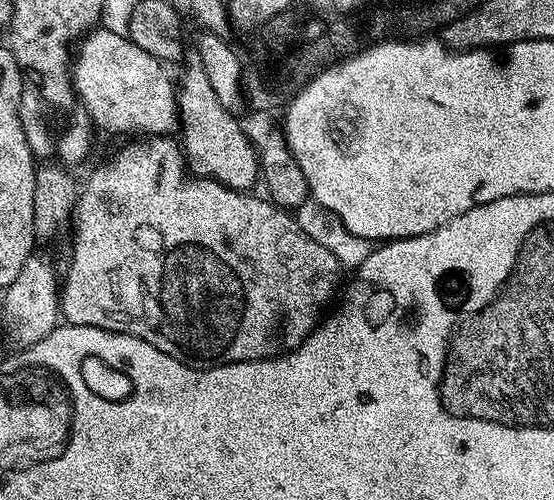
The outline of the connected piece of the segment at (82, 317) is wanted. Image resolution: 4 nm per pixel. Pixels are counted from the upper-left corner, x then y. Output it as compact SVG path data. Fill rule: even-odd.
M142 138L139 141L139 144L130 144L127 148L120 149L107 164L100 165L87 178L86 184L84 180L84 187L78 193L76 223L72 228L74 257L71 258L70 269L66 272L66 282L64 278L60 288L61 319L76 326L96 326L100 330L123 332L136 338L144 338L144 342L152 342L156 350L185 364L202 368L215 368L221 364L235 364L245 360L265 360L284 352L293 352L301 346L331 307L330 299L338 288L338 279L344 275L344 269L338 263L336 255L308 238L295 217L289 211L271 204L269 199L261 195L254 196L249 191L229 188L220 181L191 178L183 150L175 141L173 144L173 139Z

